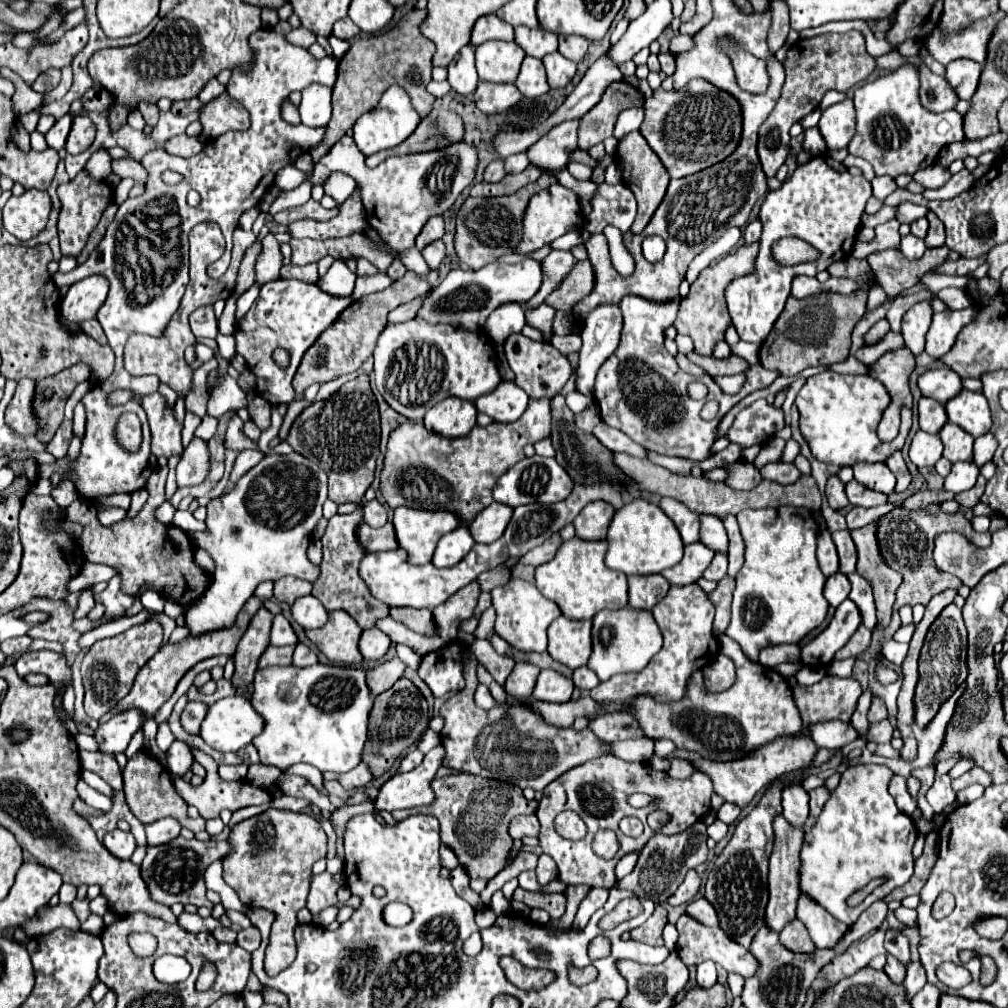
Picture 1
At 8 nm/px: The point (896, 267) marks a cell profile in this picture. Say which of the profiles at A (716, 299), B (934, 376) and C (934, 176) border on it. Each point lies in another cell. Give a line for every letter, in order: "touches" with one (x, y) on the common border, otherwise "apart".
A: apart
B: apart
C: apart

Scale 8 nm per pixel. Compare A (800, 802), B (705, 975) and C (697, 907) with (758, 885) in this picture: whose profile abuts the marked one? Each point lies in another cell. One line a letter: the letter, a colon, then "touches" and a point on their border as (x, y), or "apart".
A: touches (782, 794)
B: apart
C: touches (714, 909)

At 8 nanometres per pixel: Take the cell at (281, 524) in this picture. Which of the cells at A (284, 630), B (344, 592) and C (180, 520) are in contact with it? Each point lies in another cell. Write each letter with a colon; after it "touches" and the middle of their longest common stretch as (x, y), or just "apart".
A: apart
B: touches (318, 576)
C: touches (200, 531)

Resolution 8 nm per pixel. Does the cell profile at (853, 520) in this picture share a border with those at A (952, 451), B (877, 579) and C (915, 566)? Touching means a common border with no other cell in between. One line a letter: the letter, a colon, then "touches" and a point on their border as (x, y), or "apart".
A: apart
B: touches (866, 524)
C: touches (891, 509)

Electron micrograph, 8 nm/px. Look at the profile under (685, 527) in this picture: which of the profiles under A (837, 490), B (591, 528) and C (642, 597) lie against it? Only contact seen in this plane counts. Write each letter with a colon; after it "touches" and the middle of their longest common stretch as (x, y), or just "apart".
A: apart
B: apart
C: apart

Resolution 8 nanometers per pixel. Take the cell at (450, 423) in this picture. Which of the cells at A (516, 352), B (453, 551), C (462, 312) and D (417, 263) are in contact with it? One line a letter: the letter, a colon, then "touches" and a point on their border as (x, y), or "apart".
A: apart
B: apart
C: apart
D: apart

